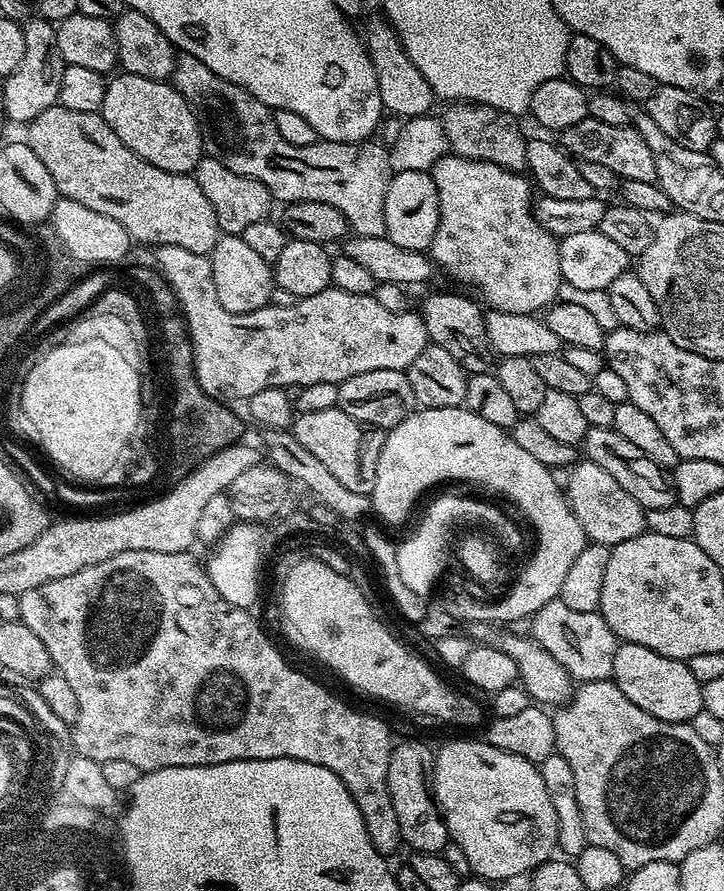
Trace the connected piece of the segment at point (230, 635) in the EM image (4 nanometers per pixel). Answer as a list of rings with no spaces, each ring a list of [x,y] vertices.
[[[128,550],[128,551],[127,551],[127,552],[126,552],[126,553],[122,553],[122,554],[115,554],[115,556],[114,556],[114,557],[112,557],[112,558],[108,558],[108,559],[106,559],[106,560],[105,560],[105,561],[104,561],[104,562],[99,562],[99,563],[98,563],[98,564],[97,564],[97,565],[94,565],[94,566],[87,566],[87,568],[85,568],[85,569],[82,569],[82,570],[78,570],[78,572],[77,572],[77,573],[74,573],[74,574],[69,574],[69,575],[67,575],[67,576],[66,576],[66,577],[64,577],[64,578],[58,578],[58,579],[57,579],[57,580],[56,580],[56,581],[50,581],[50,582],[46,582],[46,584],[45,584],[45,585],[42,585],[42,586],[37,586],[37,587],[35,587],[35,588],[34,588],[34,590],[28,590],[28,591],[26,591],[26,592],[25,592],[25,593],[22,593],[22,594],[21,594],[21,595],[20,595],[20,596],[19,596],[19,598],[20,598],[20,602],[21,602],[21,616],[20,616],[20,619],[19,619],[19,621],[20,621],[20,622],[22,622],[22,623],[24,623],[24,624],[25,624],[25,625],[26,625],[26,626],[28,626],[28,627],[29,627],[29,628],[30,628],[30,630],[34,630],[34,632],[35,632],[35,634],[36,634],[36,635],[37,635],[37,636],[38,636],[38,639],[39,639],[39,641],[41,641],[41,642],[42,642],[42,643],[43,643],[43,645],[44,645],[44,646],[46,646],[46,650],[48,650],[48,651],[49,651],[49,658],[50,658],[50,660],[51,660],[51,663],[52,663],[52,664],[53,664],[53,665],[54,665],[54,668],[55,668],[55,671],[57,671],[57,672],[61,672],[61,673],[62,673],[62,674],[63,674],[63,676],[64,676],[64,677],[65,677],[65,678],[66,678],[66,682],[70,682],[70,686],[71,686],[71,688],[72,688],[72,689],[74,689],[74,695],[75,695],[75,696],[76,696],[76,697],[77,697],[77,698],[78,698],[78,722],[77,722],[77,723],[76,723],[76,724],[74,724],[74,725],[71,725],[71,728],[70,728],[70,729],[71,729],[71,733],[72,733],[72,748],[73,748],[73,749],[74,749],[74,752],[75,752],[75,755],[77,755],[77,756],[85,756],[85,757],[86,757],[86,758],[92,758],[92,759],[94,759],[94,760],[97,760],[97,761],[98,761],[98,762],[99,762],[99,764],[105,764],[105,763],[106,763],[106,762],[130,762],[130,763],[131,763],[131,764],[133,764],[133,765],[134,765],[134,766],[138,766],[138,770],[139,770],[139,771],[140,771],[140,773],[141,773],[141,774],[143,774],[143,773],[145,773],[145,772],[153,772],[153,771],[154,771],[154,770],[162,770],[162,769],[163,769],[163,768],[177,768],[177,767],[178,767],[178,766],[206,766],[206,765],[207,765],[207,764],[225,764],[225,763],[226,763],[226,762],[234,762],[234,761],[235,761],[235,760],[269,760],[269,759],[270,759],[270,758],[286,758],[286,757],[287,757],[287,756],[288,756],[288,757],[290,757],[290,759],[291,759],[291,760],[301,760],[301,761],[302,761],[302,762],[314,762],[314,763],[315,763],[315,764],[317,764],[317,765],[318,765],[318,766],[326,766],[326,770],[330,770],[330,771],[331,771],[331,772],[333,772],[333,773],[334,773],[334,775],[335,775],[335,776],[337,776],[337,777],[338,777],[338,779],[339,779],[339,780],[340,780],[340,781],[341,781],[341,782],[343,782],[343,783],[344,783],[344,785],[345,785],[345,786],[346,786],[346,790],[347,790],[347,791],[348,791],[348,793],[349,793],[349,794],[351,794],[351,795],[352,795],[352,797],[353,797],[353,798],[354,798],[354,802],[355,802],[355,803],[356,803],[356,805],[357,805],[357,806],[358,806],[358,810],[359,810],[359,811],[360,811],[360,813],[361,813],[361,814],[362,814],[362,822],[366,822],[366,834],[370,834],[370,842],[371,842],[371,843],[372,843],[372,845],[373,845],[373,846],[374,846],[374,850],[378,850],[378,851],[379,851],[379,852],[380,852],[380,855],[381,855],[381,856],[383,856],[383,857],[385,857],[385,858],[388,858],[388,857],[391,857],[391,855],[390,855],[390,854],[391,854],[391,852],[396,852],[396,851],[398,851],[398,850],[399,850],[399,848],[402,848],[402,830],[401,830],[401,829],[400,829],[400,827],[399,827],[399,826],[398,826],[398,814],[394,814],[394,802],[390,802],[390,790],[389,790],[389,789],[388,789],[388,779],[387,779],[387,778],[386,778],[386,770],[387,770],[387,769],[388,769],[388,763],[389,763],[389,762],[390,762],[390,754],[391,754],[391,753],[392,753],[392,750],[393,750],[393,747],[394,747],[394,739],[393,739],[393,740],[392,740],[392,736],[391,736],[391,734],[390,734],[390,733],[388,733],[388,728],[387,728],[387,726],[386,726],[386,725],[384,725],[384,724],[383,724],[383,722],[382,722],[382,721],[380,721],[380,720],[379,720],[379,718],[378,718],[378,717],[376,717],[376,716],[371,716],[371,714],[370,714],[370,713],[368,713],[368,712],[359,712],[359,710],[358,710],[358,709],[356,709],[356,708],[351,708],[351,706],[350,706],[350,705],[348,705],[348,704],[343,704],[343,702],[342,702],[342,701],[340,701],[340,700],[339,700],[339,698],[338,698],[338,697],[336,697],[336,696],[335,696],[335,694],[334,694],[334,693],[332,693],[332,692],[327,692],[327,690],[326,690],[326,689],[324,689],[324,688],[323,688],[323,686],[322,686],[322,685],[320,685],[320,684],[319,684],[319,682],[318,682],[318,681],[316,681],[316,680],[311,680],[311,678],[310,678],[310,677],[308,677],[308,676],[307,676],[307,674],[306,674],[306,673],[304,673],[304,672],[299,672],[299,670],[298,670],[298,669],[296,669],[296,668],[291,668],[291,666],[290,666],[290,665],[288,665],[288,664],[287,664],[287,662],[286,662],[286,661],[284,661],[284,656],[283,656],[283,654],[282,654],[282,653],[280,653],[280,652],[279,652],[279,650],[278,650],[278,649],[276,649],[276,648],[275,648],[275,646],[274,646],[274,645],[272,645],[272,640],[271,640],[271,638],[270,638],[270,637],[268,637],[268,636],[267,636],[267,634],[266,634],[266,633],[264,633],[264,632],[263,632],[263,630],[262,630],[262,629],[260,629],[260,624],[259,624],[259,622],[258,622],[258,621],[256,621],[256,620],[255,620],[255,618],[254,618],[254,617],[252,617],[252,616],[251,616],[251,615],[252,615],[252,614],[253,614],[253,613],[252,613],[252,612],[251,612],[251,611],[249,611],[249,609],[247,609],[247,608],[234,608],[234,607],[233,607],[233,606],[232,606],[232,604],[231,604],[231,603],[230,603],[230,602],[226,602],[226,601],[225,601],[225,600],[224,600],[224,599],[223,599],[223,598],[222,598],[222,594],[218,594],[218,590],[214,590],[214,582],[210,582],[210,578],[209,578],[209,577],[208,577],[208,573],[207,573],[207,571],[206,571],[206,568],[205,568],[205,565],[204,565],[204,564],[203,564],[203,563],[201,563],[201,561],[200,561],[200,564],[199,564],[199,562],[198,562],[198,561],[196,561],[196,560],[195,560],[195,558],[194,558],[194,557],[192,557],[192,555],[193,555],[193,553],[192,553],[192,552],[191,552],[191,551],[184,551],[184,552],[180,552],[180,553],[155,553],[155,552],[153,552],[153,551],[149,551],[149,550]]]

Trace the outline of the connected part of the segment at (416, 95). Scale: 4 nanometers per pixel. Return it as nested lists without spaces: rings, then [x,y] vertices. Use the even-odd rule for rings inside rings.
[[[379,19],[371,22],[367,32],[365,30],[364,41],[368,57],[374,66],[375,80],[378,82],[379,97],[382,98],[384,109],[387,113],[406,120],[427,115],[436,102],[432,87],[414,66],[414,62],[411,62],[392,25],[387,19]]]

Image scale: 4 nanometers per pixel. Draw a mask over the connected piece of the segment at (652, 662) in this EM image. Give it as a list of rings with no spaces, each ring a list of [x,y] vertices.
[[[621,643],[614,654],[614,670],[611,679],[615,680],[618,690],[622,690],[622,694],[626,694],[626,698],[630,698],[634,706],[646,710],[646,714],[654,714],[654,718],[662,718],[662,722],[686,724],[695,721],[695,716],[704,712],[700,689],[702,680],[701,677],[698,678],[692,673],[692,667],[691,663],[666,658],[646,646]]]

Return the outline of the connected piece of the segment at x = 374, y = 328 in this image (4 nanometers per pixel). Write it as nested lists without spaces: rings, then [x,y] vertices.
[[[159,246],[155,251],[159,261],[159,272],[169,287],[172,288],[173,294],[176,296],[176,303],[182,309],[182,319],[188,329],[188,334],[192,337],[193,342],[197,344],[197,352],[200,355],[199,384],[202,386],[202,390],[206,390],[206,394],[210,394],[215,400],[225,402],[240,400],[240,402],[246,402],[251,396],[258,394],[258,390],[266,390],[267,388],[292,390],[297,386],[316,382],[330,382],[340,385],[344,380],[352,378],[356,374],[365,374],[367,371],[405,371],[410,366],[410,362],[414,362],[414,358],[418,358],[418,354],[422,354],[424,347],[430,343],[428,331],[419,311],[395,312],[394,310],[385,310],[382,306],[378,306],[375,295],[355,296],[353,293],[347,293],[346,290],[333,286],[329,286],[326,290],[322,290],[313,296],[301,296],[296,299],[292,306],[271,305],[246,314],[234,314],[230,310],[226,310],[222,306],[222,302],[218,302],[218,294],[214,290],[214,278],[212,277],[212,262],[208,256],[193,254],[190,250],[182,250],[182,246]]]

